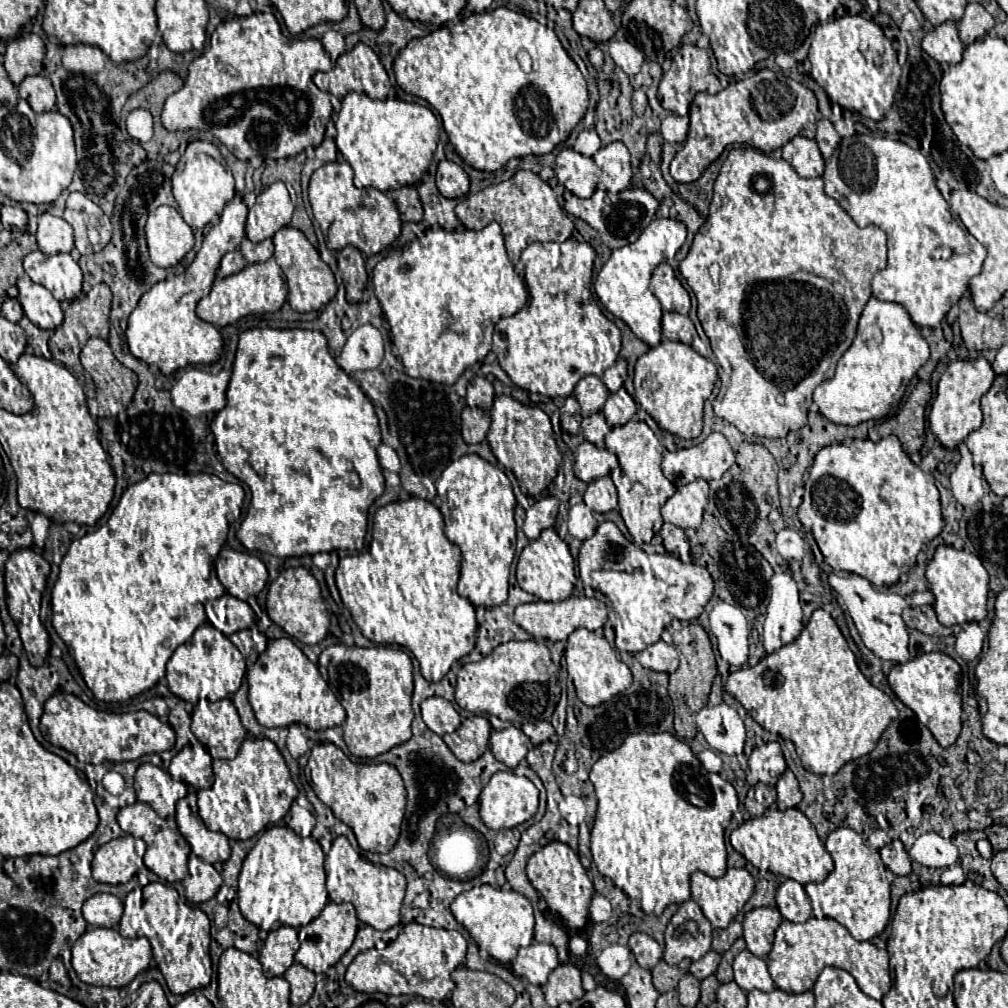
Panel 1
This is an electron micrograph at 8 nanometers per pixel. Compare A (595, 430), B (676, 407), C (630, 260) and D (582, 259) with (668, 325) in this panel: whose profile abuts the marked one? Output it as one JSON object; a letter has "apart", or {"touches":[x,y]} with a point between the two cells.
{"A":"apart","B":{"touches":[676,340]},"C":{"touches":[660,324]},"D":"apart"}

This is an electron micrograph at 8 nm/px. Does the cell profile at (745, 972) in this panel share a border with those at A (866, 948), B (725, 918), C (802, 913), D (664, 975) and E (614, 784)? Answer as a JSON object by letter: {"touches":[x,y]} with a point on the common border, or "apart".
{"A":{"touches":[770,973]},"B":"apart","C":"apart","D":"apart","E":"apart"}

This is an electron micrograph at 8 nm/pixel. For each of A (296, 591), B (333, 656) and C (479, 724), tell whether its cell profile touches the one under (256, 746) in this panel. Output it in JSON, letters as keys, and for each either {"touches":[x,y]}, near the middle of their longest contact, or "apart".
{"A":"apart","B":"apart","C":"apart"}

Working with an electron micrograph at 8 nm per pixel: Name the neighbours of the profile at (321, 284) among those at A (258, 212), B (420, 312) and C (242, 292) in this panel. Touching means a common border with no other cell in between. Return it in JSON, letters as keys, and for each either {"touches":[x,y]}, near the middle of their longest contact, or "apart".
{"A":{"touches":[278,230]},"B":"apart","C":{"touches":[283,277]}}

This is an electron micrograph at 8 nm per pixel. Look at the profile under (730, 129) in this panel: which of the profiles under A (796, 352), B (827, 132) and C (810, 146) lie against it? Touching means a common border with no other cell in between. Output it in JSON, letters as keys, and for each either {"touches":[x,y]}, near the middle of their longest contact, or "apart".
{"A":{"touches":[754,148]},"B":{"touches":[815,128]},"C":{"touches":[795,136]}}

